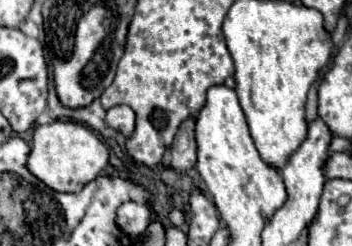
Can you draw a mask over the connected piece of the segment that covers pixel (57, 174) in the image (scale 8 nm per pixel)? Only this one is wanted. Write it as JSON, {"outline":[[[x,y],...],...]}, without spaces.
{"outline":[[[55,120],[35,128],[27,168],[55,192],[79,192],[87,182],[95,180],[107,164],[109,150],[87,126]]]}

